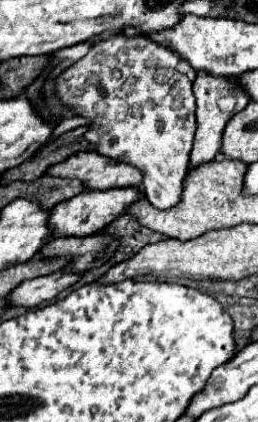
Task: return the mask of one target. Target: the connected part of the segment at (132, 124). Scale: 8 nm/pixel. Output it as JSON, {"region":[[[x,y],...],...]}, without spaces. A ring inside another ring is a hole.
{"region":[[[117,33],[111,39],[97,41],[91,45],[89,53],[73,63],[69,69],[55,77],[55,97],[63,107],[71,109],[75,115],[89,119],[89,129],[83,135],[97,153],[129,163],[143,173],[143,189],[147,191],[149,201],[157,209],[169,209],[179,203],[181,183],[189,169],[189,153],[193,147],[193,137],[197,129],[195,121],[195,97],[193,81],[177,71],[181,57],[165,45],[151,41],[147,35],[125,35]]]}

